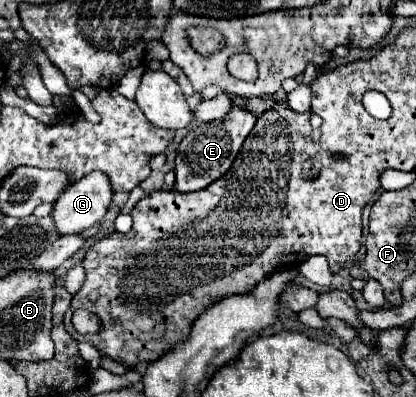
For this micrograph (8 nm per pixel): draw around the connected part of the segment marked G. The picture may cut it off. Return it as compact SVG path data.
M90 172L88 176L84 176L82 180L70 184L54 202L54 208L50 212L54 226L58 230L60 236L66 234L80 234L86 228L98 224L102 220L102 216L106 214L108 206L112 200L112 188L110 188L110 180L108 176L104 176L104 172Z

